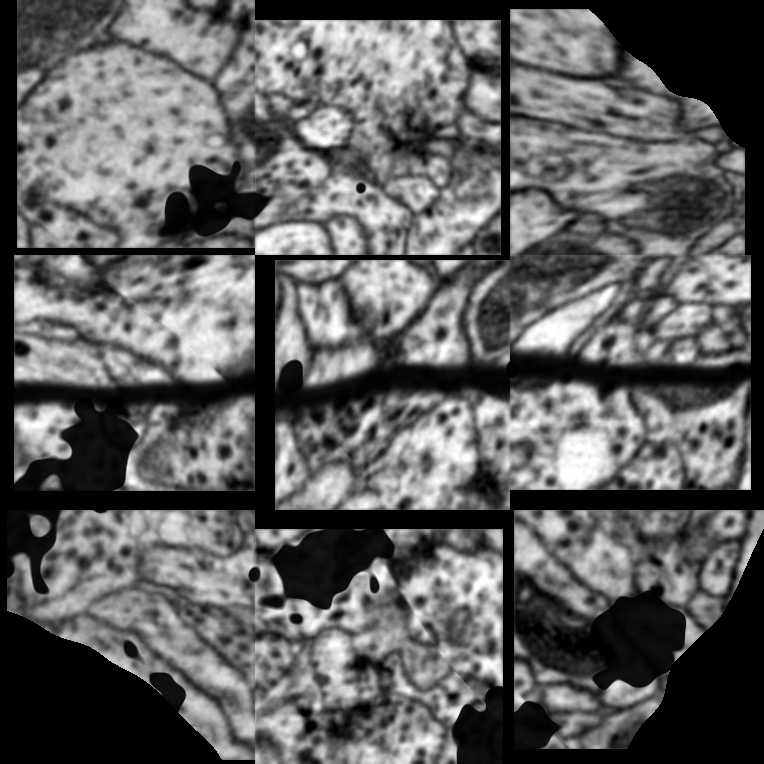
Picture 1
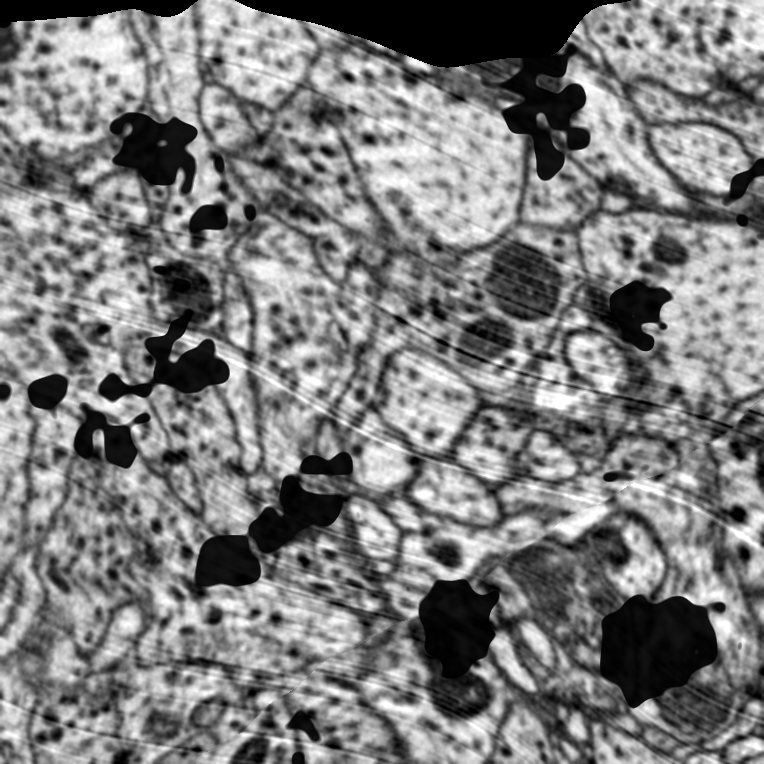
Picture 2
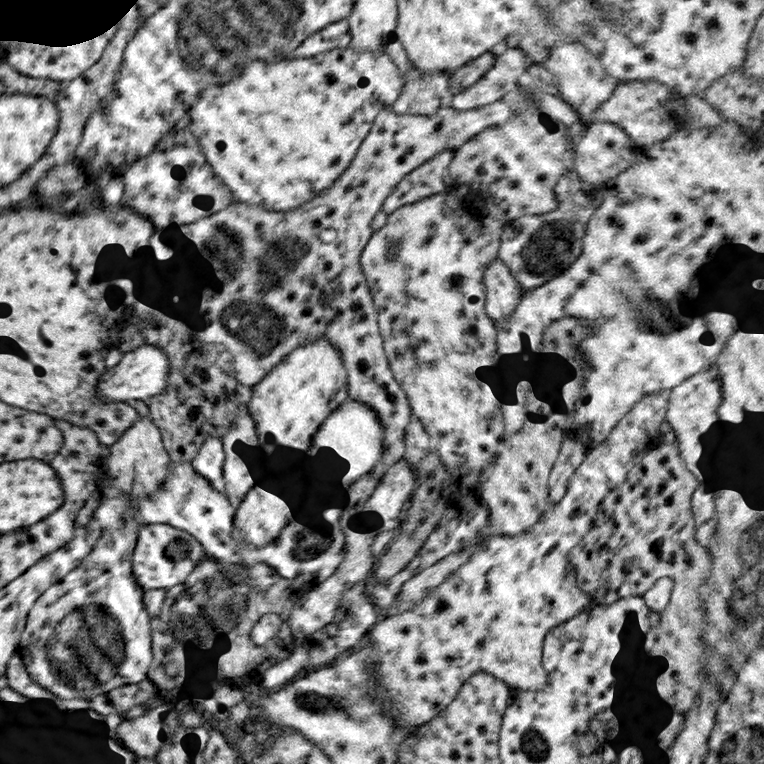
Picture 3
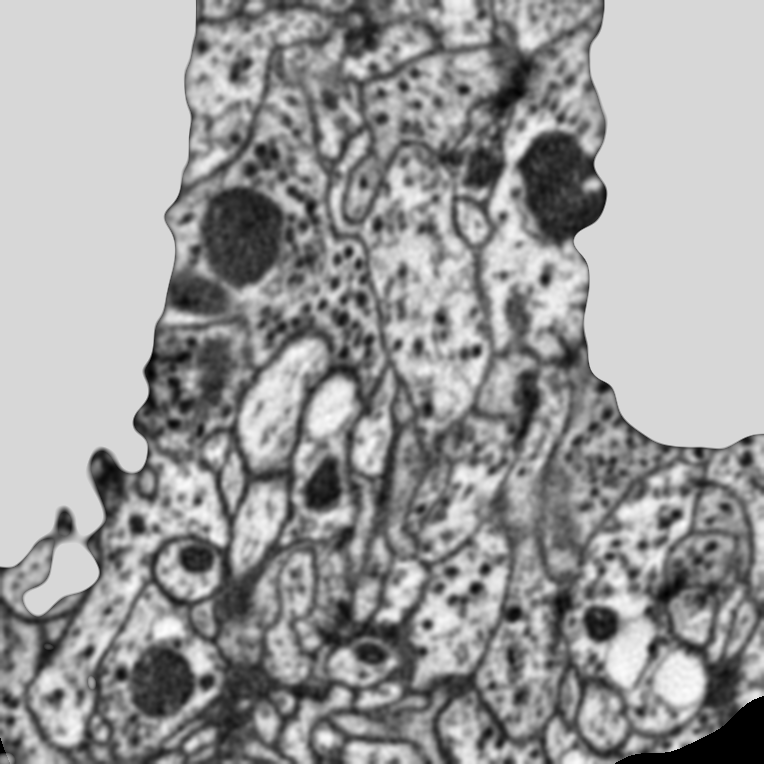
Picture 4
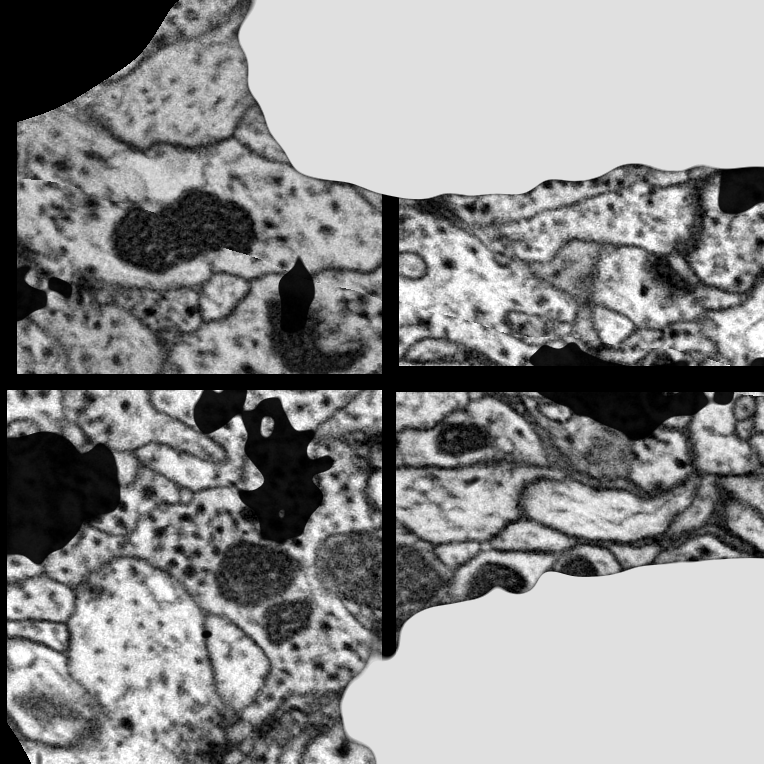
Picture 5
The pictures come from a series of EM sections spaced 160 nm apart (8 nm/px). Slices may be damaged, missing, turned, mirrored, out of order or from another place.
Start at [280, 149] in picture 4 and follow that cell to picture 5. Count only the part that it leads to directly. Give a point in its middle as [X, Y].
[247, 553]

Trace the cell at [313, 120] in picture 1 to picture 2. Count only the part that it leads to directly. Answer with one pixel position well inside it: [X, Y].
[596, 357]

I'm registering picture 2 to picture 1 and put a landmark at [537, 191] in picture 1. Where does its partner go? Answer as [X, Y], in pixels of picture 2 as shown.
[659, 563]

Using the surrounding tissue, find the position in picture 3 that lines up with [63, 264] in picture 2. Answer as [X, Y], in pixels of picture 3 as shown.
[695, 199]

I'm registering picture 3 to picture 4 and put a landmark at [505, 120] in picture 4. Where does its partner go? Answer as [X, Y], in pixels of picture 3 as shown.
[591, 208]

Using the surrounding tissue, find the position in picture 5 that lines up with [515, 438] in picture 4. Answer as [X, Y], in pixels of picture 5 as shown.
[451, 248]

